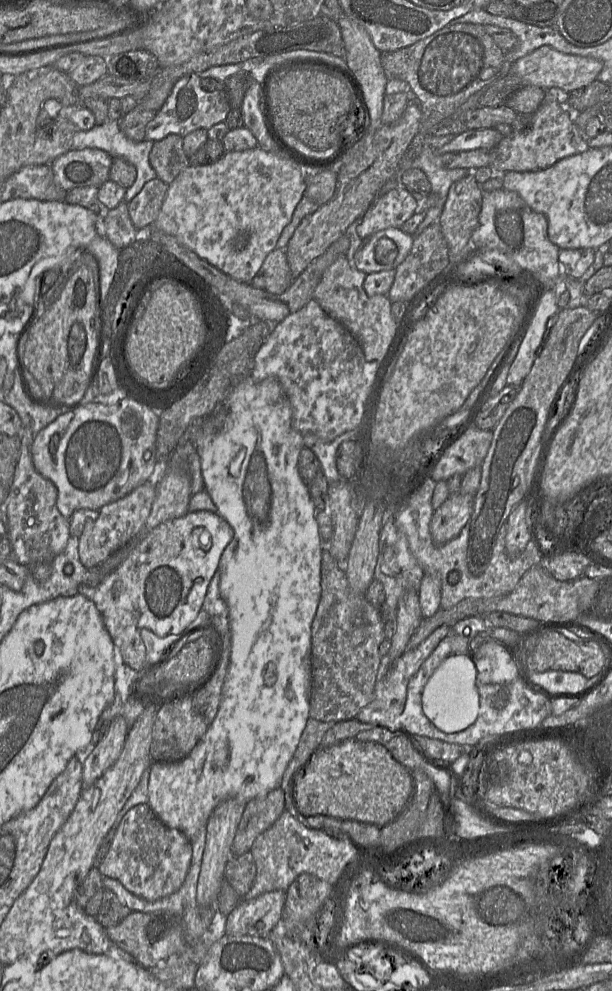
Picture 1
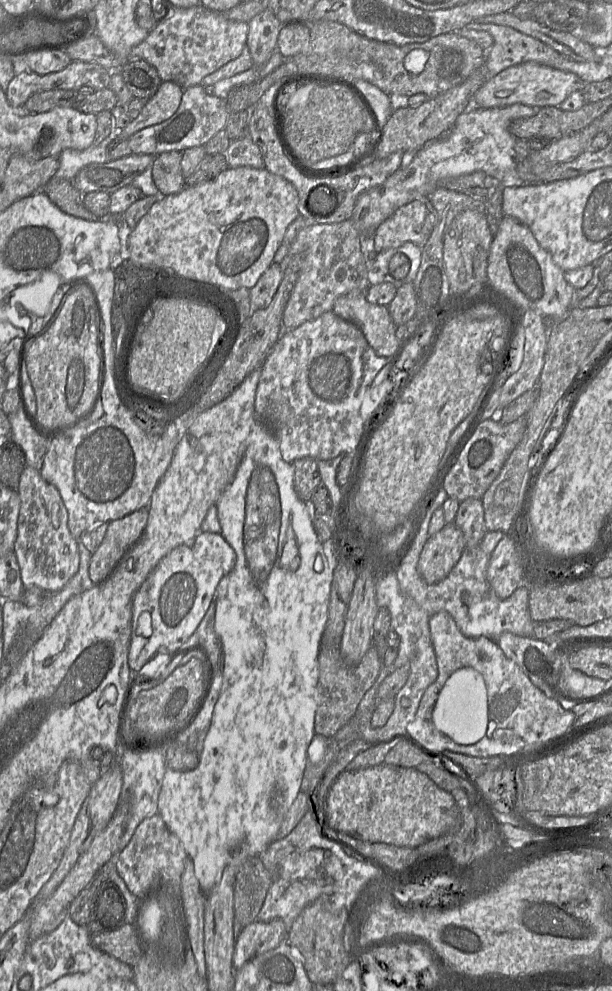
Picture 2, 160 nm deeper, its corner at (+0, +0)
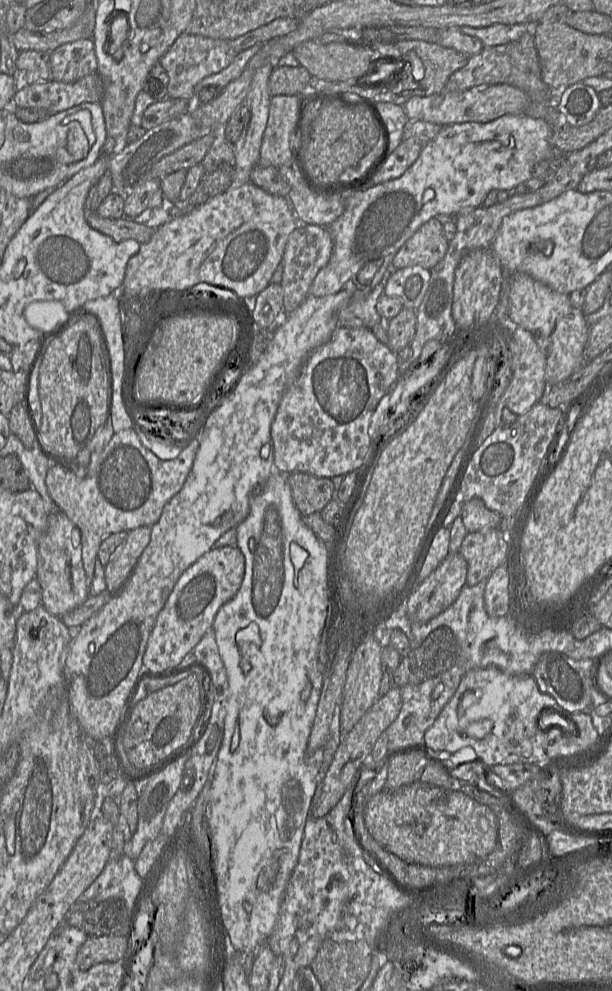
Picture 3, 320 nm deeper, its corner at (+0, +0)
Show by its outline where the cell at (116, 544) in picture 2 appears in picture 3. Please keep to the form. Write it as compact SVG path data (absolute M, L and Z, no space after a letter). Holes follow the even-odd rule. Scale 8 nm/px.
M141 526L128 531L125 542L115 550L104 566L106 591L116 594L122 589L149 544L150 535L149 526Z

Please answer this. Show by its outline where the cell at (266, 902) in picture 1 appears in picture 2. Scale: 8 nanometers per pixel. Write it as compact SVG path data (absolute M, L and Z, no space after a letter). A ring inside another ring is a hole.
M282 919L253 921L241 929L236 940L233 957L235 969L241 968L257 954L274 949L285 941L287 927Z

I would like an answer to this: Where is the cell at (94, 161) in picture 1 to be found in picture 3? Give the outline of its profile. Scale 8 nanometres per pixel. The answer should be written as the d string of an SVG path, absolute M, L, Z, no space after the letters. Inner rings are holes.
M209 134L161 158L150 170L150 177L160 180L175 171L187 171L192 166L201 164L214 139L215 134Z

